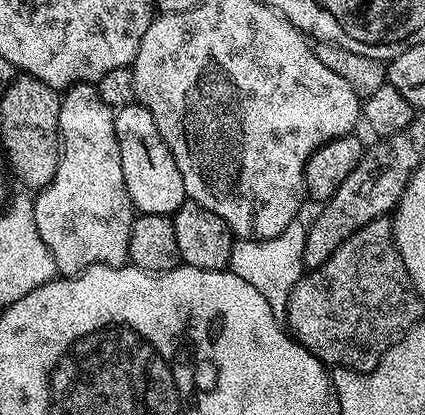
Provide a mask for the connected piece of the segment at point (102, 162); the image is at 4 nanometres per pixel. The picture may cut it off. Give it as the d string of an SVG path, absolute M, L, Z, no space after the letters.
M94 83L66 88L59 101L59 164L51 182L34 196L37 233L53 253L56 272L74 277L89 267L121 267L128 262L129 233L136 212L121 173L115 111L101 101Z

